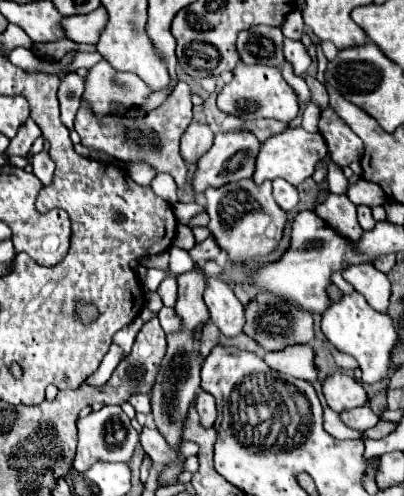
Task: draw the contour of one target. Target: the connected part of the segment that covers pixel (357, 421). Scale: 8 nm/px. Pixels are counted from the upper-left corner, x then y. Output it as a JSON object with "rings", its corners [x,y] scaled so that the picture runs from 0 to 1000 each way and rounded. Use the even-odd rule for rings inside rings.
{"rings":[[[911,819],[847,831],[842,843],[847,843],[847,851],[851,851],[861,863],[876,863],[876,867],[886,867],[886,871],[906,871],[911,863],[921,863],[926,855],[936,855],[936,839],[931,839]]]}

